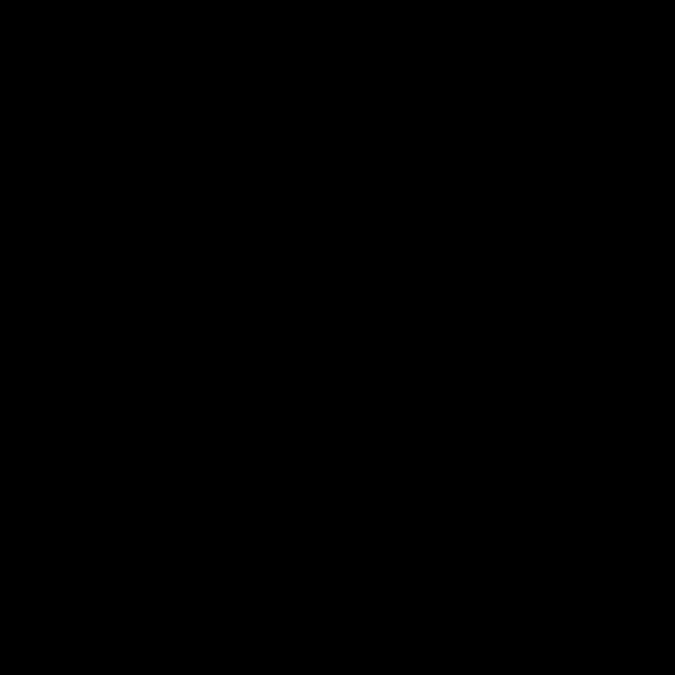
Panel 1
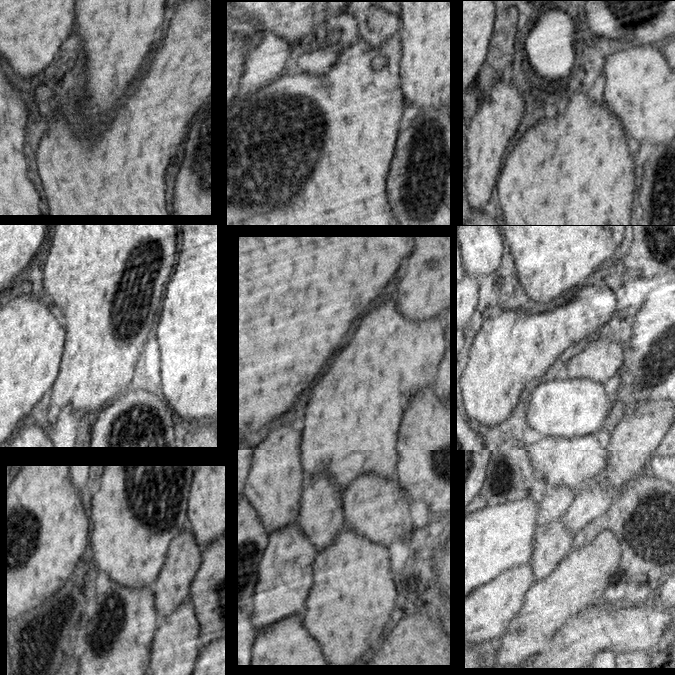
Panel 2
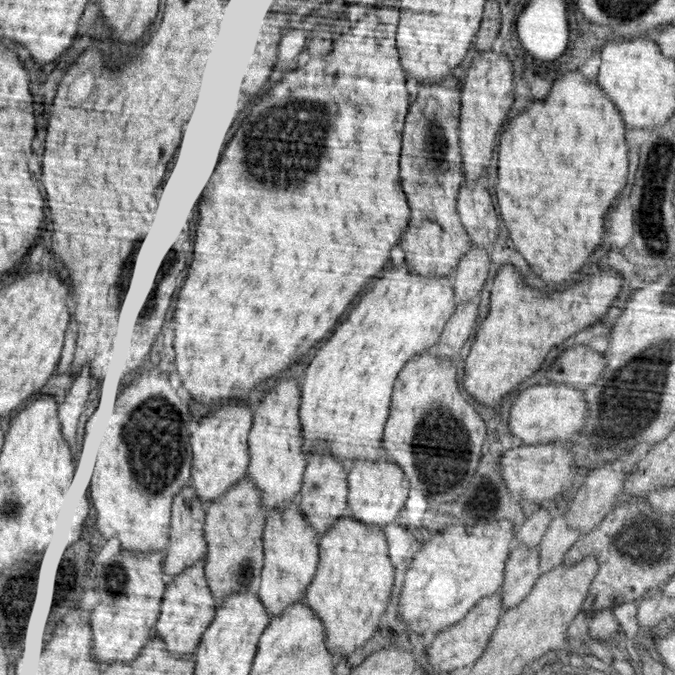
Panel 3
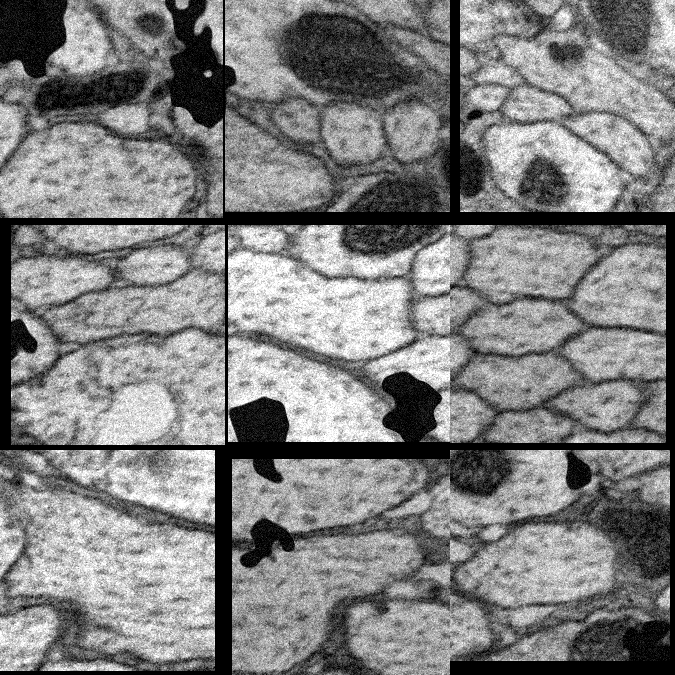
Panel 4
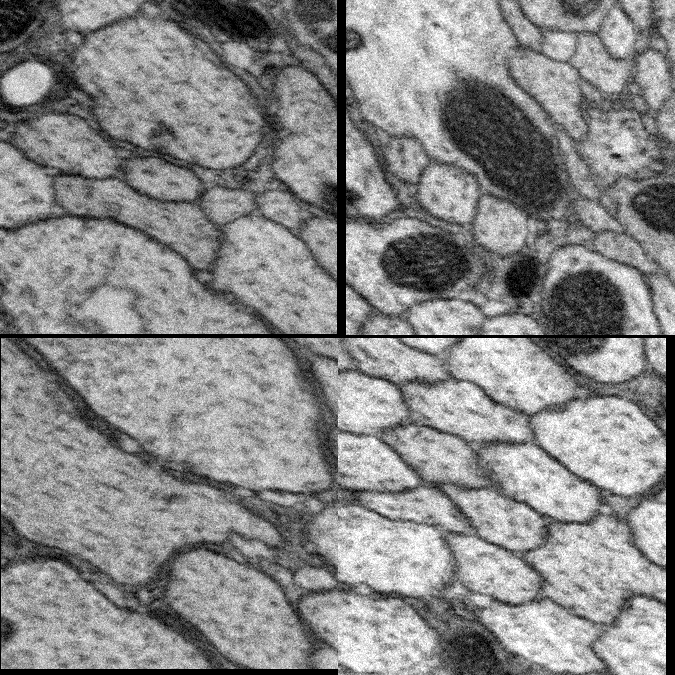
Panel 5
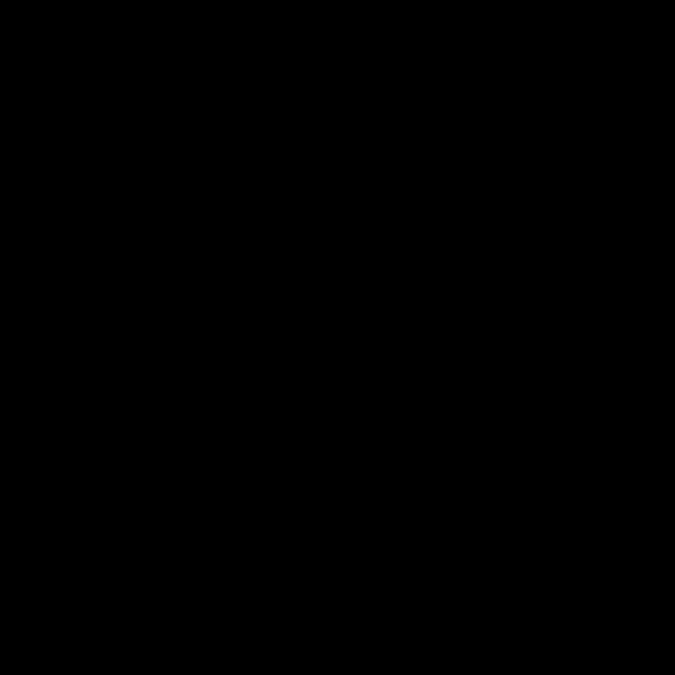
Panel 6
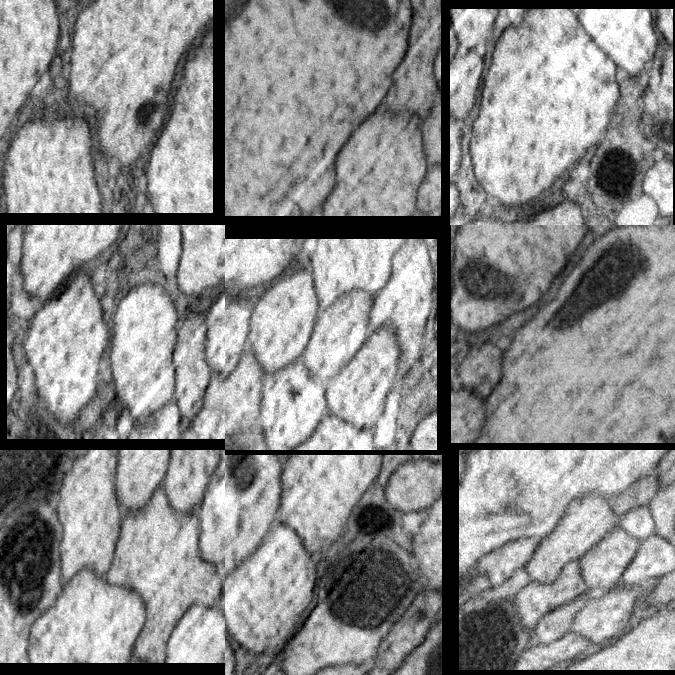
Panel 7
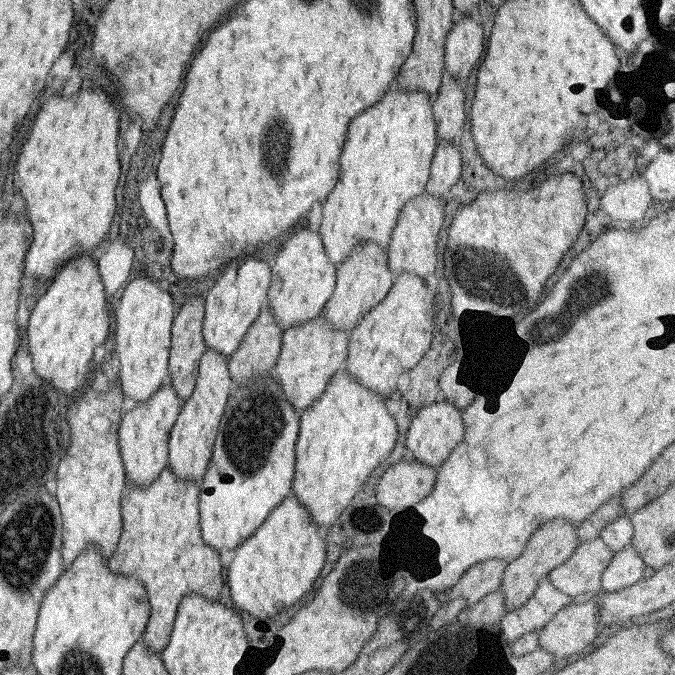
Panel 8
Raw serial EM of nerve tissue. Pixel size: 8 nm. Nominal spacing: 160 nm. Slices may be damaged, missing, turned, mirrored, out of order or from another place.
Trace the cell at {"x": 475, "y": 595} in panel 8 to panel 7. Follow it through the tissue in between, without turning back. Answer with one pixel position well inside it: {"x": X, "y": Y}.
{"x": 498, "y": 565}

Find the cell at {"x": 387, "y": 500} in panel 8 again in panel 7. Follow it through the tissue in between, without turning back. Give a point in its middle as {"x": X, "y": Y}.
{"x": 416, "y": 485}

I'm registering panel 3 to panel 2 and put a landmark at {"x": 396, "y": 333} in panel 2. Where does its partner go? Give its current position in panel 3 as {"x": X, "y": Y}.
{"x": 397, "y": 326}

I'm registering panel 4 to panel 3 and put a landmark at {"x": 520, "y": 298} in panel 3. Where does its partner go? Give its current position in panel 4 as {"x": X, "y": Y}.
{"x": 241, "y": 176}

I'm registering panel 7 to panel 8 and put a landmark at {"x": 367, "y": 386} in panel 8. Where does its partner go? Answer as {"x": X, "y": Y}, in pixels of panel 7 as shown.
{"x": 353, "y": 400}

